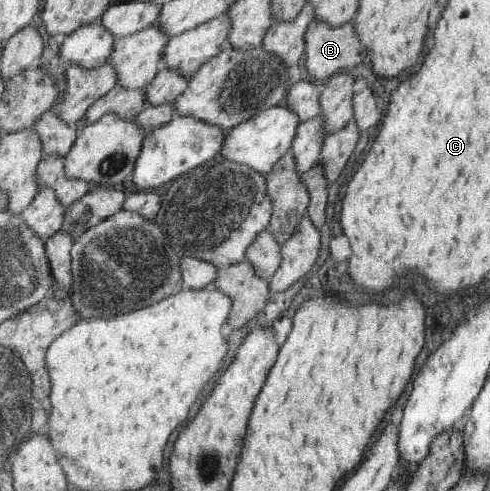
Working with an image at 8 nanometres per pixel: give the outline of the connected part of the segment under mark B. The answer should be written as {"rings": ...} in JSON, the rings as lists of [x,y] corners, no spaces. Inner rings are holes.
{"rings":[[[314,20],[306,31],[306,60],[304,67],[317,82],[325,82],[345,69],[353,69],[369,58],[370,52],[362,42],[356,24],[349,21],[340,28],[332,28],[324,20]]]}

